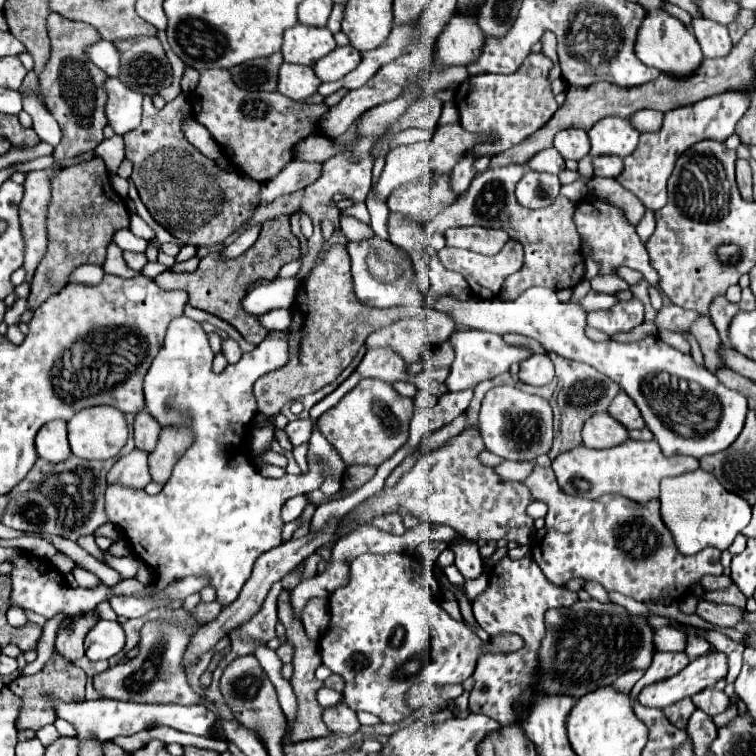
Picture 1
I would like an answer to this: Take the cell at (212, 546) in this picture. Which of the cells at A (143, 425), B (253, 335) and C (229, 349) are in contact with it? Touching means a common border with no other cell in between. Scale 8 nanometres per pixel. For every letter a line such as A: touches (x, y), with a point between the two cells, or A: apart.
A: touches (153, 417)
B: touches (263, 339)
C: touches (237, 361)

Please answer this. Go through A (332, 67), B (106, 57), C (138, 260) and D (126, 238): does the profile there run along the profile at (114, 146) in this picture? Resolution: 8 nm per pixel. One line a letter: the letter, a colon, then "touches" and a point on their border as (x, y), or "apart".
A: apart
B: apart
C: apart
D: apart

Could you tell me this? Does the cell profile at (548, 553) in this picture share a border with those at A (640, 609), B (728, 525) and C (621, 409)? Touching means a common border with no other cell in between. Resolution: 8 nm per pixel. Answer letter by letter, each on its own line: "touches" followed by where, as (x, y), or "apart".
A: touches (627, 596)
B: touches (674, 540)
C: apart

